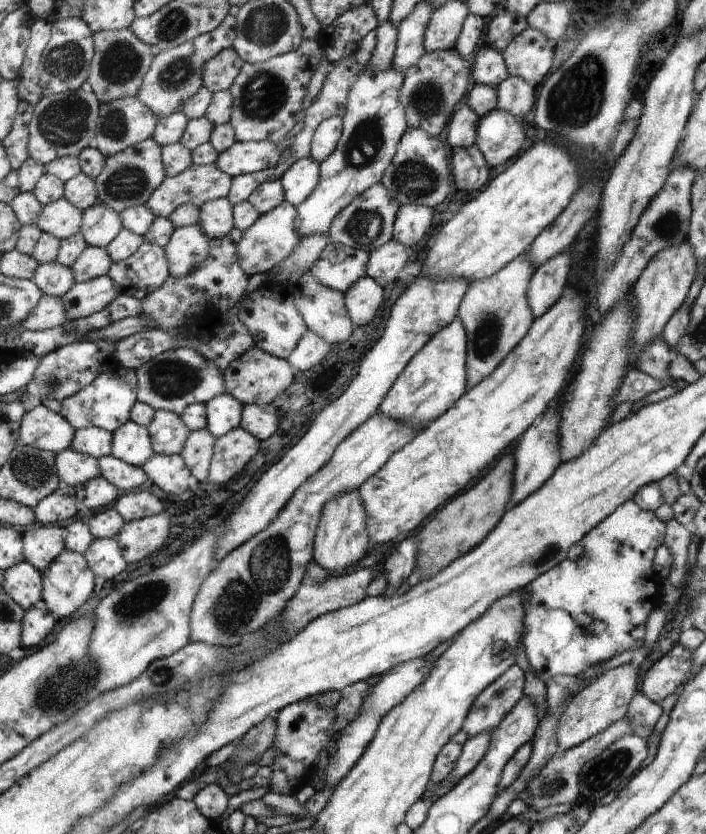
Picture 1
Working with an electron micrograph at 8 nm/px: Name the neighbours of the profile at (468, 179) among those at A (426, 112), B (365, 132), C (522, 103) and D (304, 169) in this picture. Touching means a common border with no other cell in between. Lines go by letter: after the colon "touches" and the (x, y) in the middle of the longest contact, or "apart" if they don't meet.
A: apart
B: apart
C: apart
D: apart

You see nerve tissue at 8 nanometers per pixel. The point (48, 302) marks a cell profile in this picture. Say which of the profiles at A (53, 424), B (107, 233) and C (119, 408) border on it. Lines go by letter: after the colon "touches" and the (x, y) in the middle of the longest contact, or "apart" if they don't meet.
A: apart
B: apart
C: apart

